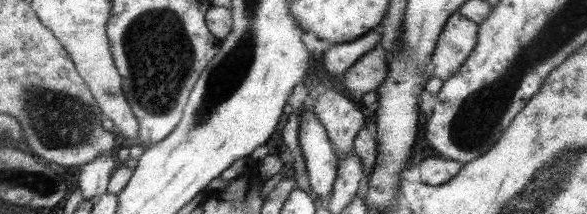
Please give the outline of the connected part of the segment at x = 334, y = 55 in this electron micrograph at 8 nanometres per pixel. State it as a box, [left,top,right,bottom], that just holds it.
[323,30,380,75]

